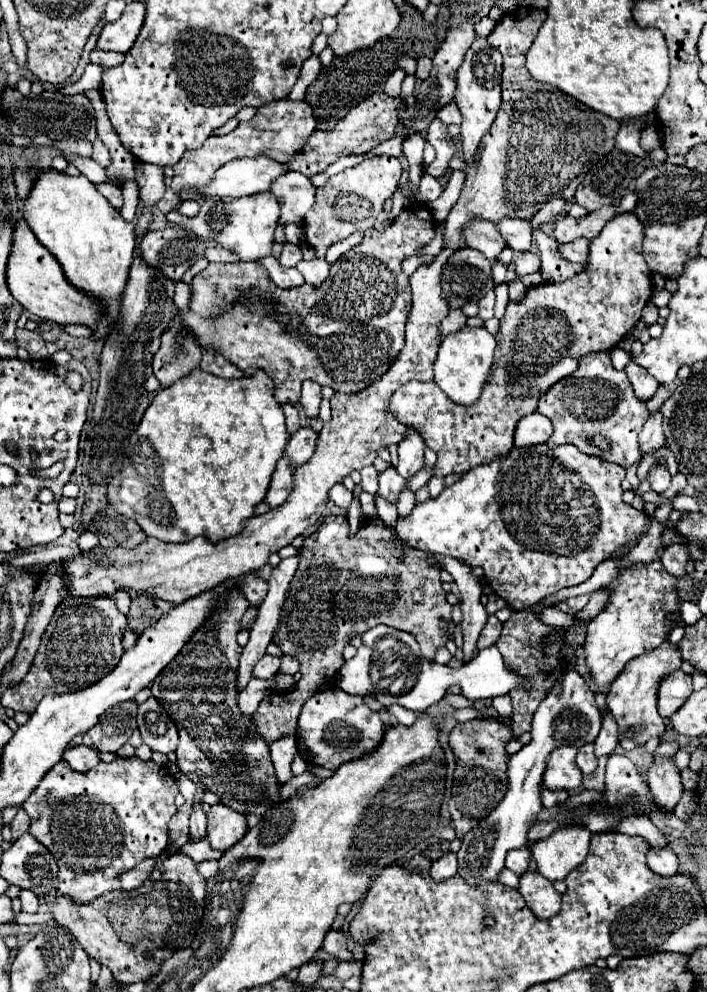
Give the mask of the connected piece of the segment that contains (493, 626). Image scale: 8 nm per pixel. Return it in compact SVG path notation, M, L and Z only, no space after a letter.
M491 615L491 617L487 619L487 625L485 625L483 631L481 631L481 637L479 637L479 641L477 641L477 649L481 651L481 649L485 649L485 647L495 645L499 635L501 635L501 621L499 621L495 615Z

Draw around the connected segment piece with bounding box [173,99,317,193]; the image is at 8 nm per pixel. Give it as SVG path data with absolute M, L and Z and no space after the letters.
M281 99L281 101L273 101L269 105L263 105L257 109L257 115L251 121L239 123L239 127L235 131L231 131L229 135L213 135L203 143L203 147L185 153L185 157L181 157L181 161L177 165L173 165L173 171L175 171L173 187L177 193L181 191L181 187L203 189L211 181L213 173L223 163L235 159L235 157L265 155L273 161L289 163L295 157L295 153L299 153L303 149L305 141L315 131L315 125L317 125L317 121L315 121L313 111L307 101Z

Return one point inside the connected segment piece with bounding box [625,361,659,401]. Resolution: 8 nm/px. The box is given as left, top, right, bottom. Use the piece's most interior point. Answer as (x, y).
(645, 386)

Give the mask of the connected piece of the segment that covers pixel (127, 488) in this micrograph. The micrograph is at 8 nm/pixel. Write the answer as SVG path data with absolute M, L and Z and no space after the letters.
M195 369L191 375L179 379L171 387L161 389L157 393L155 401L145 411L141 425L133 433L133 445L131 445L133 449L129 451L129 457L125 459L121 473L117 477L113 477L113 481L111 481L109 491L107 491L107 501L115 509L119 509L121 515L139 521L141 529L149 537L155 537L155 539L167 541L167 543L185 543L185 541L191 541L193 537L199 537L199 535L207 537L211 543L217 543L217 541L223 541L223 539L229 539L229 537L235 537L237 533L241 533L245 521L255 515L255 505L259 505L265 499L275 465L285 451L285 441L289 441L289 433L285 429L285 417L281 413L281 405L273 397L273 389L275 389L275 385L267 377L265 371L257 371L253 377L243 377L243 379L221 379L221 377L215 377L215 375L205 373L201 369Z

